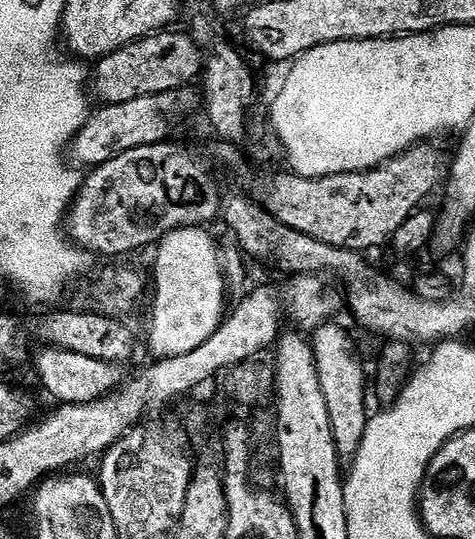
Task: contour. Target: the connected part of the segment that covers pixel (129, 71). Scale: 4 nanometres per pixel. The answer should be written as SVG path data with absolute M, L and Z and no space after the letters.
M164 30L127 44L108 56L99 57L93 68L93 96L100 105L133 102L133 98L178 92L200 79L204 53L186 31Z

